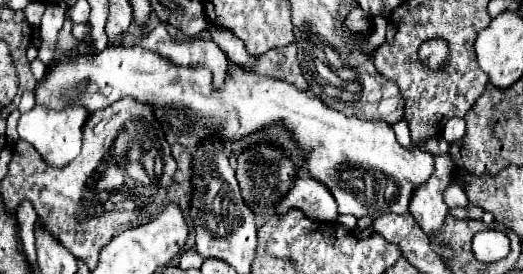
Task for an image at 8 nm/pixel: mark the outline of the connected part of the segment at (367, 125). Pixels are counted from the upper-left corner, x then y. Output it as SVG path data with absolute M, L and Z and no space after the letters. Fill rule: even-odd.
M106 47L102 53L94 57L78 57L78 59L62 59L62 63L56 63L42 83L36 87L36 103L46 105L50 109L64 109L72 103L82 103L90 113L96 113L98 109L104 109L112 105L114 101L130 95L138 103L148 103L152 107L152 113L156 121L160 123L166 141L170 145L180 143L182 147L198 147L208 137L218 137L222 143L236 143L242 137L256 133L260 129L268 129L272 125L282 125L302 151L302 169L306 167L308 175L312 179L318 179L320 183L326 183L330 187L330 193L334 195L338 203L338 213L350 213L356 219L368 215L376 219L378 215L384 215L384 211L392 213L408 213L408 203L412 197L414 187L428 181L428 177L434 171L434 157L420 149L404 149L388 123L382 121L364 121L356 117L342 115L340 111L334 111L326 107L316 95L308 91L300 91L294 85L272 79L266 75L256 73L254 69L230 67L230 75L222 87L214 87L212 71L204 67L178 67L166 57L160 57L154 51L142 49L142 47Z

